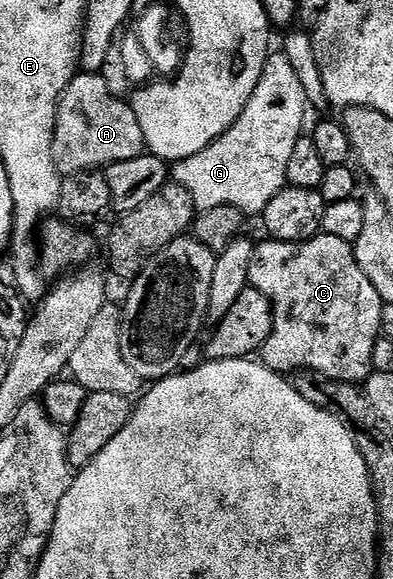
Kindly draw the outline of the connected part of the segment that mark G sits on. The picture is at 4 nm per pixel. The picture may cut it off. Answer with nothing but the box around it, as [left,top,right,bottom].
[171,53,307,217]

